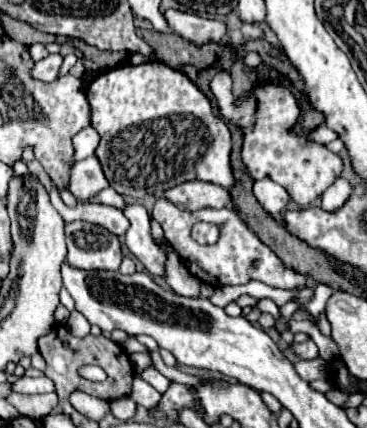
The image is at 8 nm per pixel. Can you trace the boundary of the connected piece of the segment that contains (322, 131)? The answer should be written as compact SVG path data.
M321 125L321 127L317 127L317 129L311 133L311 139L317 141L317 143L331 143L331 141L339 139L339 133L335 133L333 129Z

